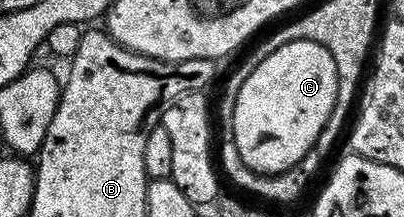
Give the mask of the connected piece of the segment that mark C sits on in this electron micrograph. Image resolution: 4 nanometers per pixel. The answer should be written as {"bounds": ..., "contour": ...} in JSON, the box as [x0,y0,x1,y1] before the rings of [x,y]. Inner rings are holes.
{"bounds":[230,40,338,176],"contour":[[[299,40],[291,41],[287,45],[281,46],[273,51],[268,57],[258,61],[255,69],[248,74],[245,82],[234,93],[235,109],[231,112],[231,132],[230,139],[235,141],[237,146],[237,154],[241,158],[241,162],[245,162],[245,166],[249,166],[249,170],[260,172],[262,176],[280,176],[285,170],[289,170],[293,166],[297,166],[297,162],[301,162],[301,158],[305,158],[305,154],[309,149],[315,146],[318,136],[322,132],[322,128],[329,122],[332,110],[334,110],[335,102],[338,98],[338,74],[337,66],[334,64],[333,55],[329,54],[329,50],[318,45],[315,41]]]}

